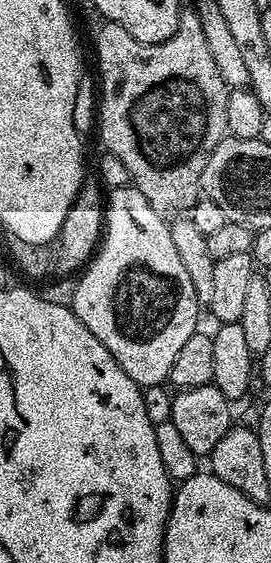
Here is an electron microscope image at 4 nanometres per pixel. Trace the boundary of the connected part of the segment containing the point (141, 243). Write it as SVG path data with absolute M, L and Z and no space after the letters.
M132 186L112 189L107 196L107 211L104 213L103 239L95 255L77 280L75 298L71 305L73 313L107 346L107 350L119 362L134 382L142 389L152 384L164 385L169 378L171 365L179 350L191 334L198 331L197 295L195 286L191 286L191 274L183 266L183 258L175 251L175 242L171 242L171 230L166 217L155 211L151 202L143 198Z

